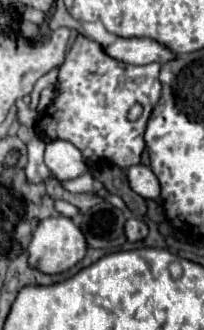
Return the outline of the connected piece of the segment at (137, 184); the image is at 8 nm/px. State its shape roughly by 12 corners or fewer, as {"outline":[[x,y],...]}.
{"outline":[[150,167],[126,169],[128,185],[144,199],[158,199],[160,183]]}

